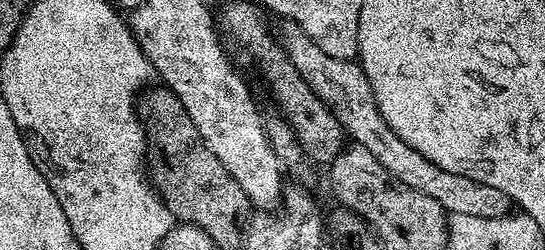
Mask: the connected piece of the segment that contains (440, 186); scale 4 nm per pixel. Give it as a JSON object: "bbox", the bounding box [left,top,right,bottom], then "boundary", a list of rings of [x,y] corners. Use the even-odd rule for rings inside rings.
{"bbox":[280,22,512,219],"boundary":[[[286,22],[283,25],[280,41],[283,50],[293,66],[304,77],[316,96],[319,96],[333,115],[341,124],[343,133],[355,144],[364,146],[372,154],[386,172],[402,182],[404,186],[418,190],[430,198],[438,200],[438,204],[449,215],[458,214],[464,216],[479,216],[484,219],[503,218],[509,215],[512,203],[508,196],[498,188],[489,187],[488,184],[480,184],[466,176],[446,172],[436,167],[430,160],[416,152],[402,140],[390,128],[383,116],[380,115],[379,106],[372,94],[371,84],[364,76],[361,63],[350,59],[348,61],[337,60],[334,56],[328,56],[321,51],[316,44],[294,22]]]}

